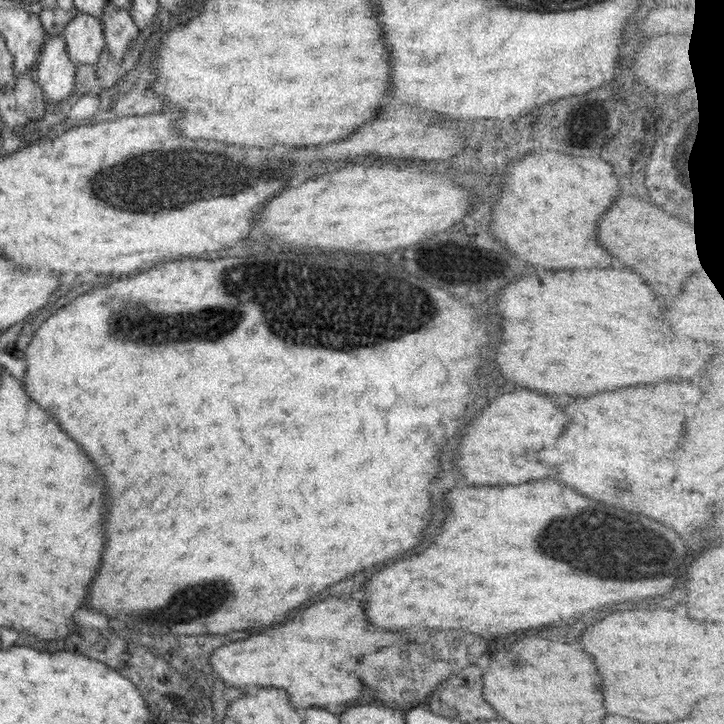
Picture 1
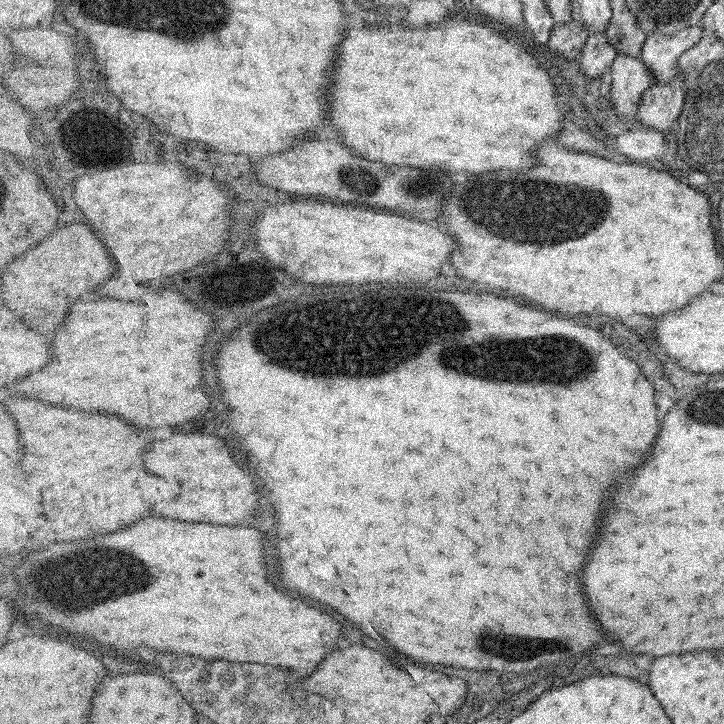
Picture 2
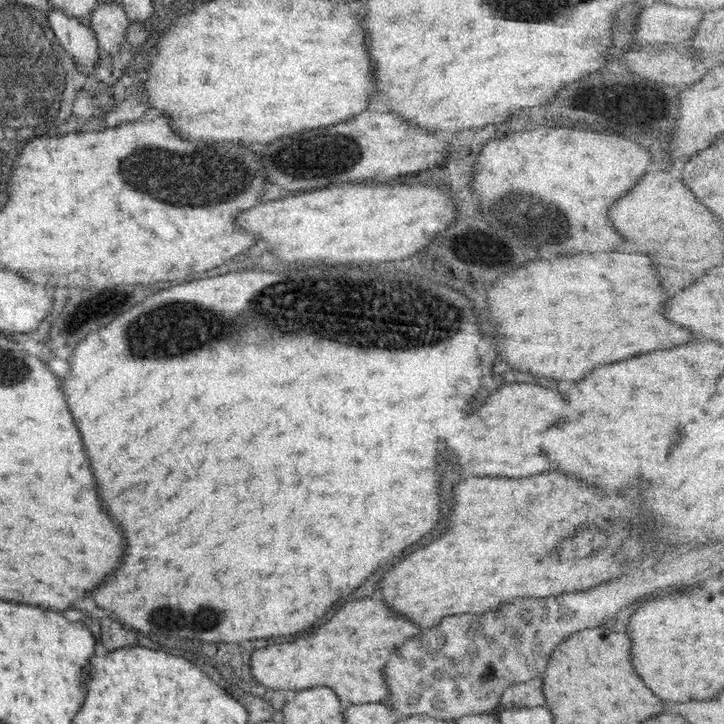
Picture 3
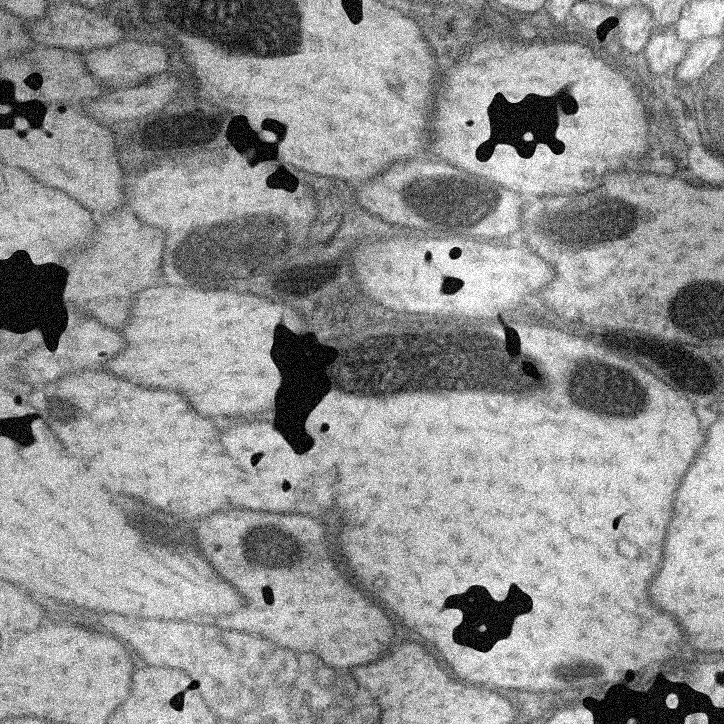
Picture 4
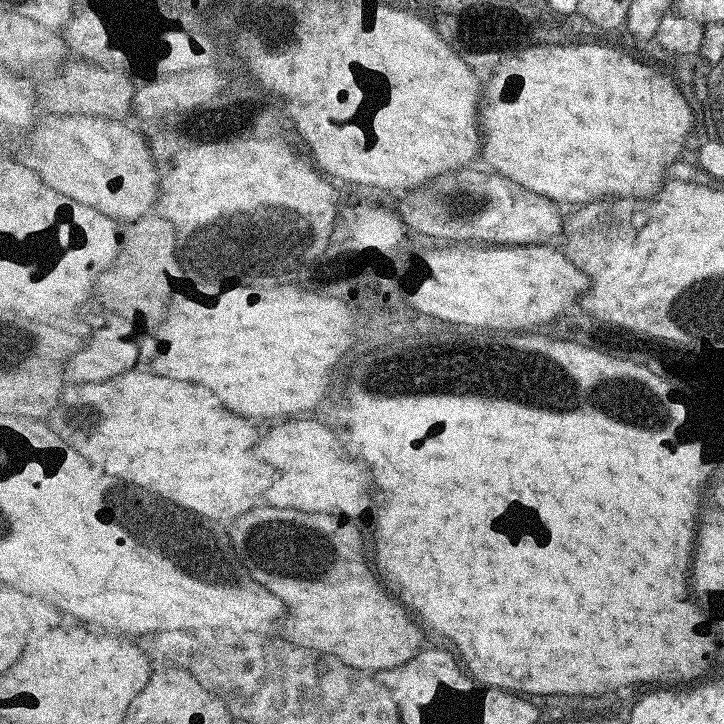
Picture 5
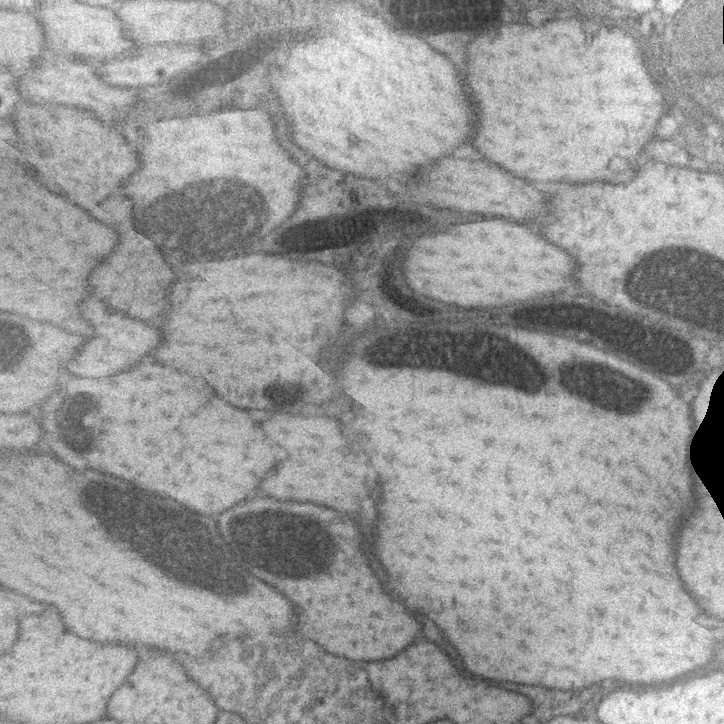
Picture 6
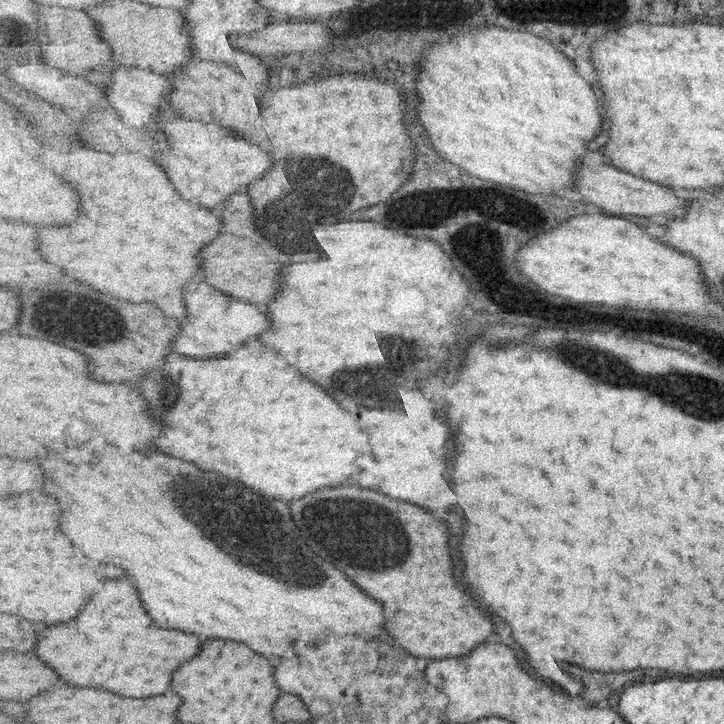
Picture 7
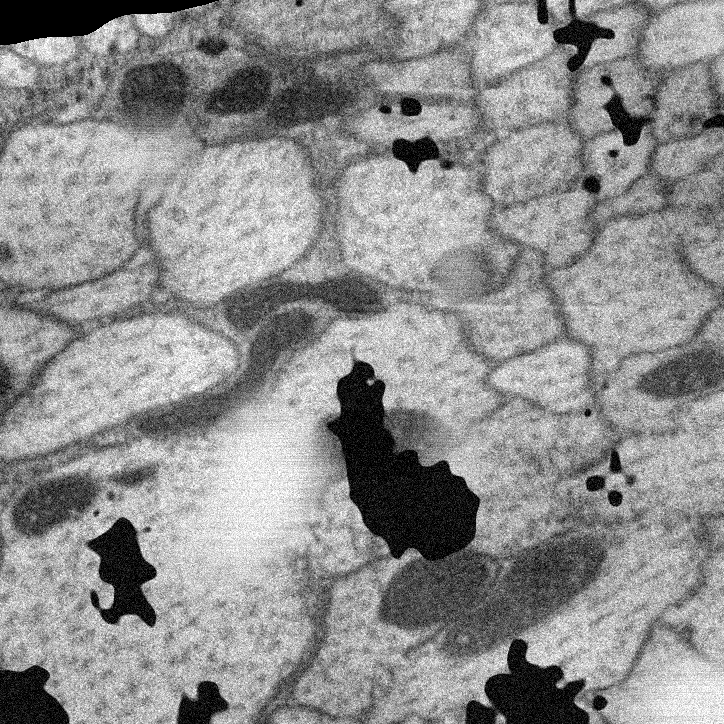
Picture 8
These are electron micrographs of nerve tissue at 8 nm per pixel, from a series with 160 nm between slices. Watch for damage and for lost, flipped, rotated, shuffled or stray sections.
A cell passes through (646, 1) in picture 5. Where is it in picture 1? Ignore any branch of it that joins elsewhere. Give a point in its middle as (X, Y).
(81, 37)

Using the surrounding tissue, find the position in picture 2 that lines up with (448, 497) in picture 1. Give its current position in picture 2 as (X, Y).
(222, 536)

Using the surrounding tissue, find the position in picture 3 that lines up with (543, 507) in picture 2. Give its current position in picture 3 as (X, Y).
(197, 471)

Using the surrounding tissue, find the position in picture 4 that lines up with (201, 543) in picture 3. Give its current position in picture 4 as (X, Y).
(543, 587)

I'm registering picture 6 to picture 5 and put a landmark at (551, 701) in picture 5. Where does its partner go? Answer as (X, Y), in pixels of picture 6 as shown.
(519, 689)

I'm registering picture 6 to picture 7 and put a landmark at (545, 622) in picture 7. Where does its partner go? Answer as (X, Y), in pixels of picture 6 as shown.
(516, 647)

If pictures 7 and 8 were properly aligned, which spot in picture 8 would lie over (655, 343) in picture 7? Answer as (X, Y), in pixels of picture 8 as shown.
(130, 433)

